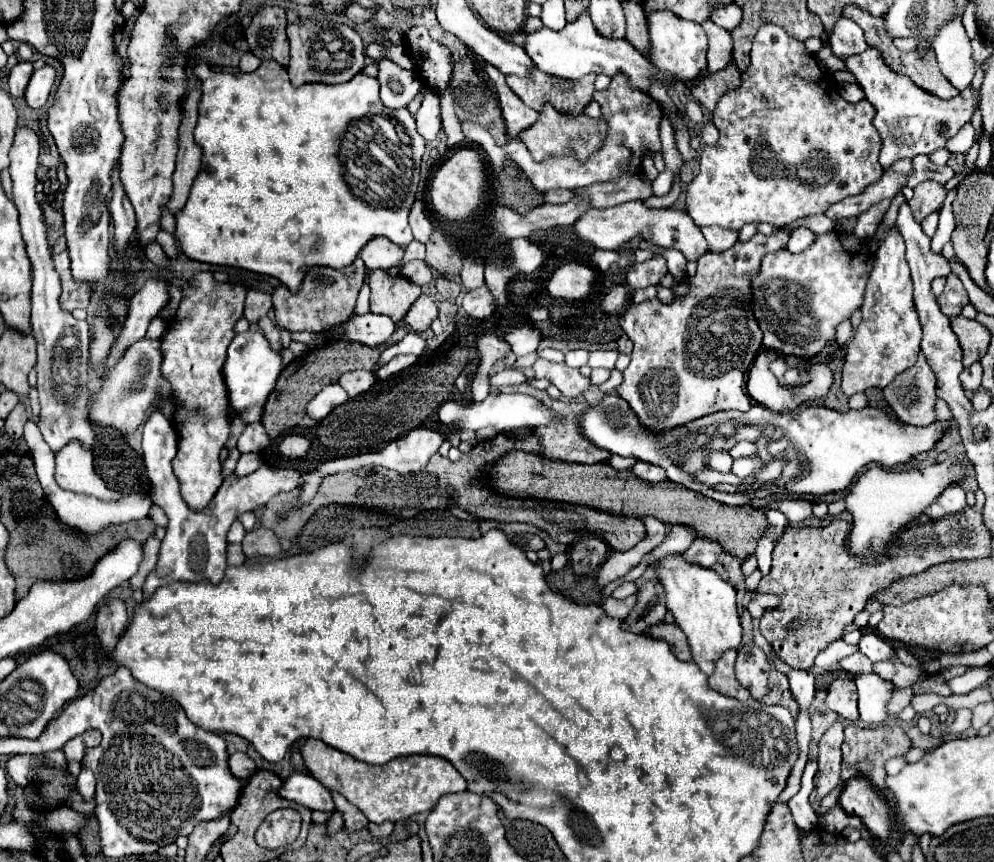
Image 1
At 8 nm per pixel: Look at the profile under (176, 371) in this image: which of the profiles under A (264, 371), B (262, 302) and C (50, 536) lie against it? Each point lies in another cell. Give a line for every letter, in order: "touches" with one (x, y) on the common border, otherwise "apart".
A: touches (223, 376)
B: touches (244, 303)
C: apart

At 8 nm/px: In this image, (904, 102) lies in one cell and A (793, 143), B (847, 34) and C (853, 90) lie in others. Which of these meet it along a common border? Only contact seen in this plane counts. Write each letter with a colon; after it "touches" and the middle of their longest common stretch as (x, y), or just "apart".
A: touches (876, 130)
B: touches (856, 54)
C: touches (862, 89)

